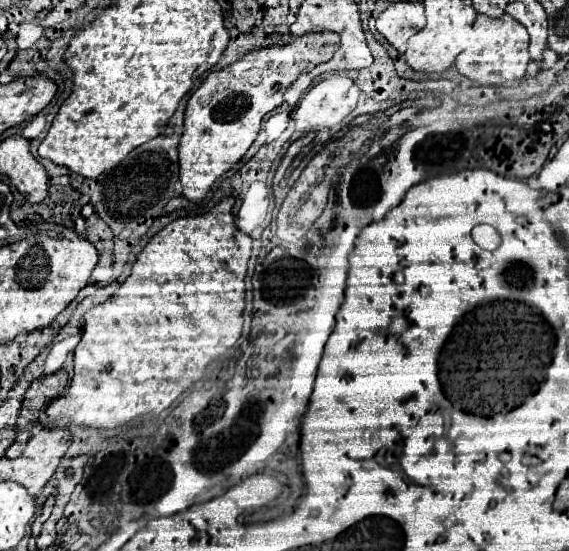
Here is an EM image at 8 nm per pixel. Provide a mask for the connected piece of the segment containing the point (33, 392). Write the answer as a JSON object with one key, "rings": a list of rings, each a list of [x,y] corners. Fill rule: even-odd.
{"rings":[[[59,370],[51,376],[43,376],[37,378],[29,390],[25,392],[25,398],[47,398],[49,402],[55,400],[63,390],[67,388],[67,372]]]}

